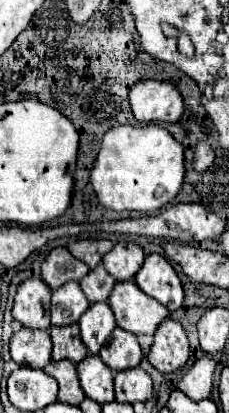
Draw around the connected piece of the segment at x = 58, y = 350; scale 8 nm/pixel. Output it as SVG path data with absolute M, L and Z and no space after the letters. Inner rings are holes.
M65 325L65 327L51 327L49 331L51 341L53 341L53 359L69 359L73 363L79 363L81 359L87 357L87 347L81 341L79 335L79 325Z

